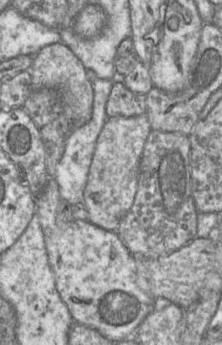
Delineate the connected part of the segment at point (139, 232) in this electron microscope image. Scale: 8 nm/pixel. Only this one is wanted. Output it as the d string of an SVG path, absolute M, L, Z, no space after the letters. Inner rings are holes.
M151 130L140 160L134 203L120 221L118 236L134 257L166 256L197 237L197 214L192 197L189 136Z

